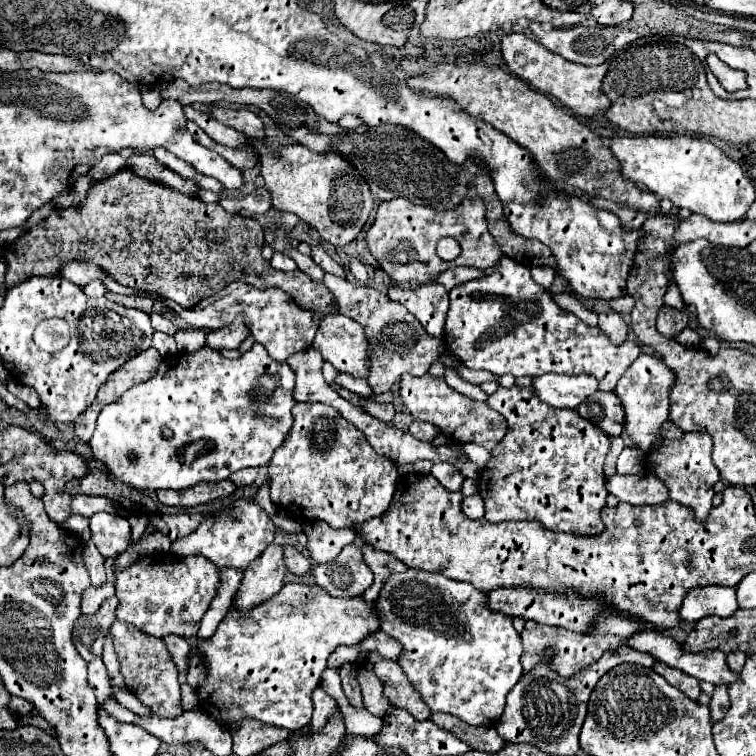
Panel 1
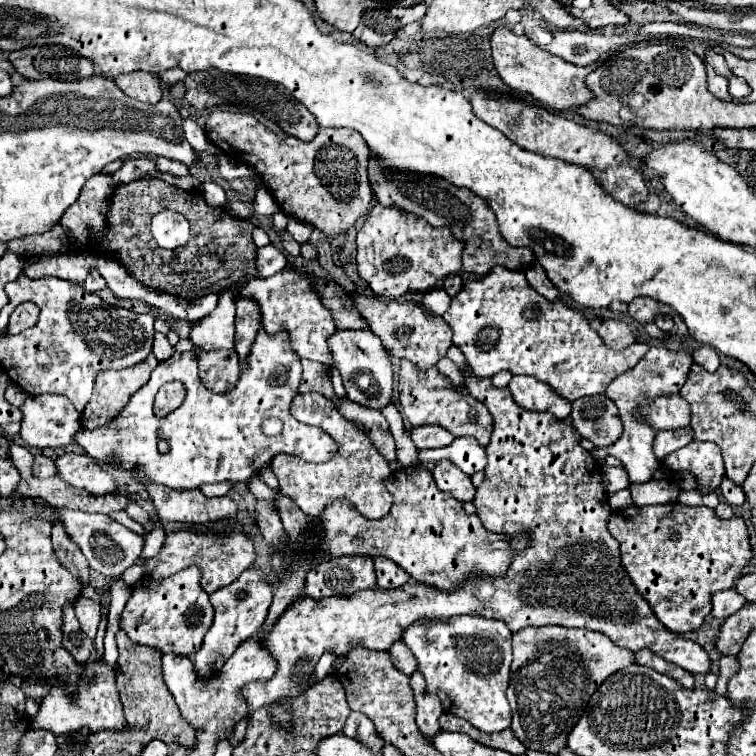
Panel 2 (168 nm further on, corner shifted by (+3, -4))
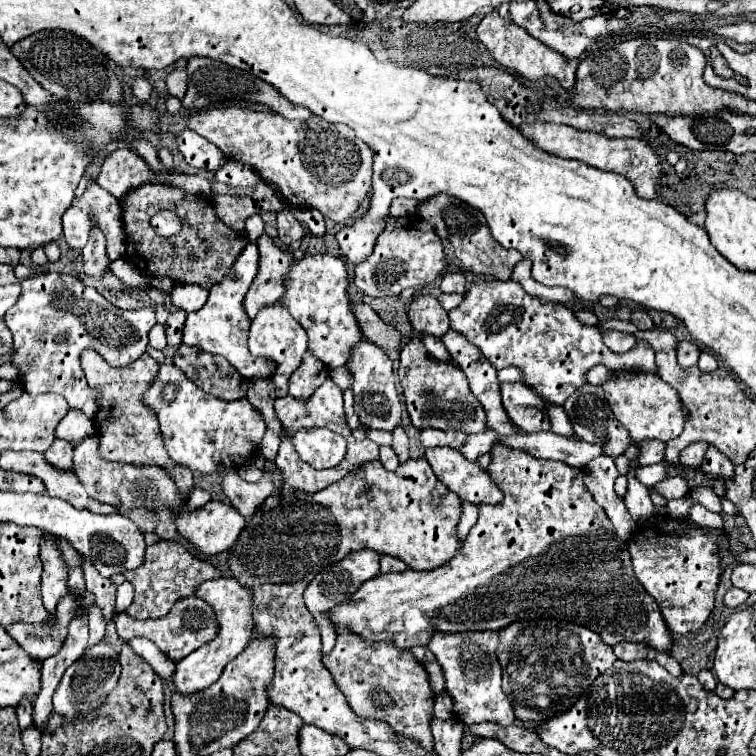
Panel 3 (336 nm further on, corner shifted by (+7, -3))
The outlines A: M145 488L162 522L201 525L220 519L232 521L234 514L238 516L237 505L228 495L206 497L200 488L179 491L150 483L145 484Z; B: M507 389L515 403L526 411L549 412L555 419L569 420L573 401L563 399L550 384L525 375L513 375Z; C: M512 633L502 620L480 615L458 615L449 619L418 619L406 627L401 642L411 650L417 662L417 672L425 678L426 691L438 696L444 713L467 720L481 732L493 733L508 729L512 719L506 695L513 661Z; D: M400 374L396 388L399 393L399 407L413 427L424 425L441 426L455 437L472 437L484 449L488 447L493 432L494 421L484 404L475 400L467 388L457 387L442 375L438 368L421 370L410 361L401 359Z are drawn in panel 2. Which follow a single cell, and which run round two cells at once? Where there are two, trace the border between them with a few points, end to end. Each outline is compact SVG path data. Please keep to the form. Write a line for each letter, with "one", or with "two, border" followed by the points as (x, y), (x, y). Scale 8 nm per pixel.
A: one
B: one
C: one
D: one

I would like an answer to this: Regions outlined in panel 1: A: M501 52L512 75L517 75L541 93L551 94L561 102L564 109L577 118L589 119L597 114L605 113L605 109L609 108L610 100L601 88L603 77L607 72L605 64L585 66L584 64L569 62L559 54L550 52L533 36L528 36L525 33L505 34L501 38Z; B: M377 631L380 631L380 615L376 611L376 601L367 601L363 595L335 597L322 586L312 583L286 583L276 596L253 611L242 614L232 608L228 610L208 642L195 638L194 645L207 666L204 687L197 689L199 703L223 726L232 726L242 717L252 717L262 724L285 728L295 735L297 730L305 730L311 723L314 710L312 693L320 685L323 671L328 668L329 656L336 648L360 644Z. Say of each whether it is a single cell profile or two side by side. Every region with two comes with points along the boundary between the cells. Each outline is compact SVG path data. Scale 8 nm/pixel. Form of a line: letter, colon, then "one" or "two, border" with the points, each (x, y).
A: one
B: one

